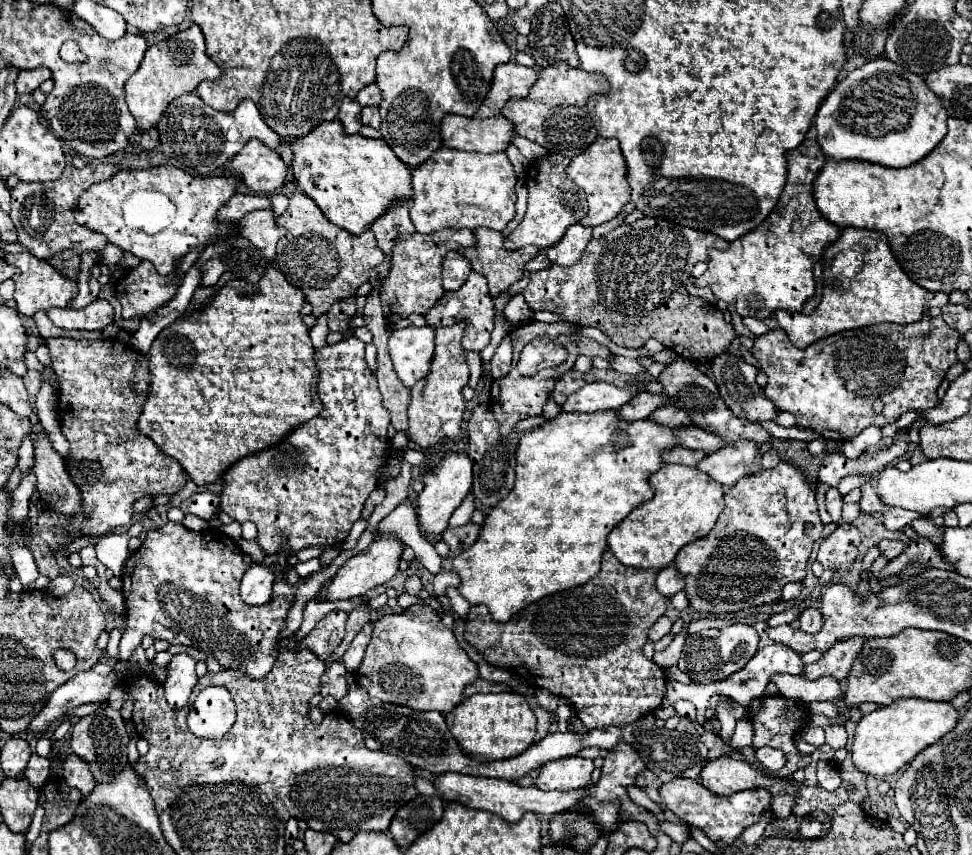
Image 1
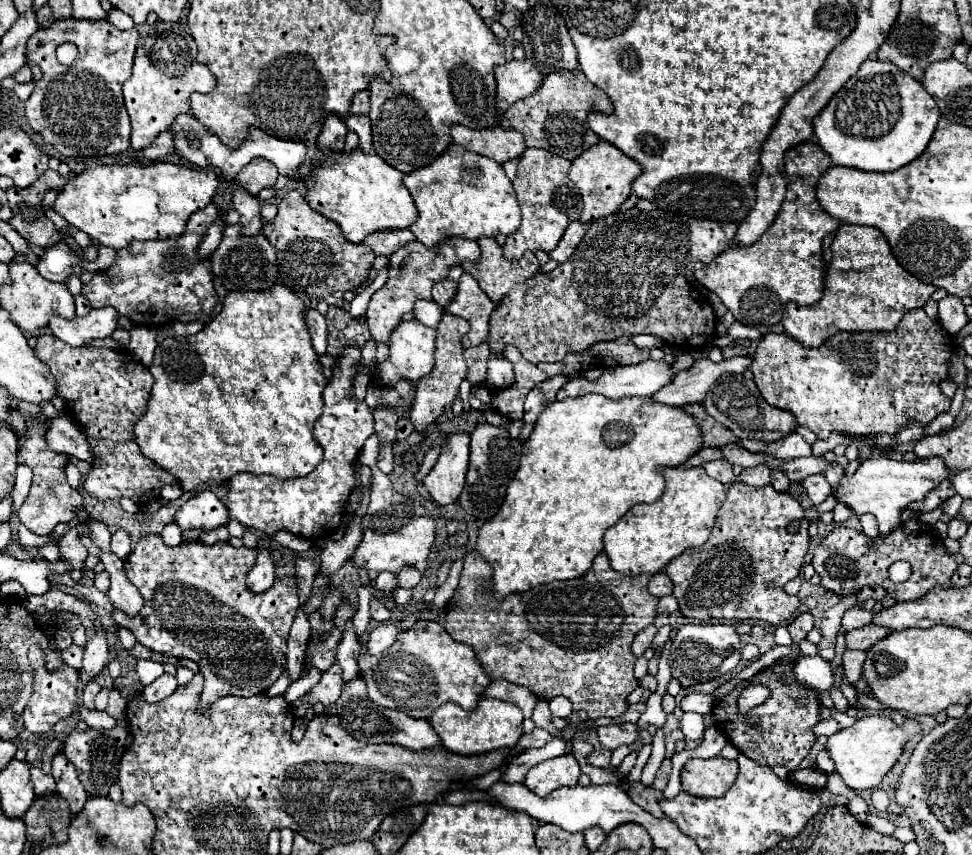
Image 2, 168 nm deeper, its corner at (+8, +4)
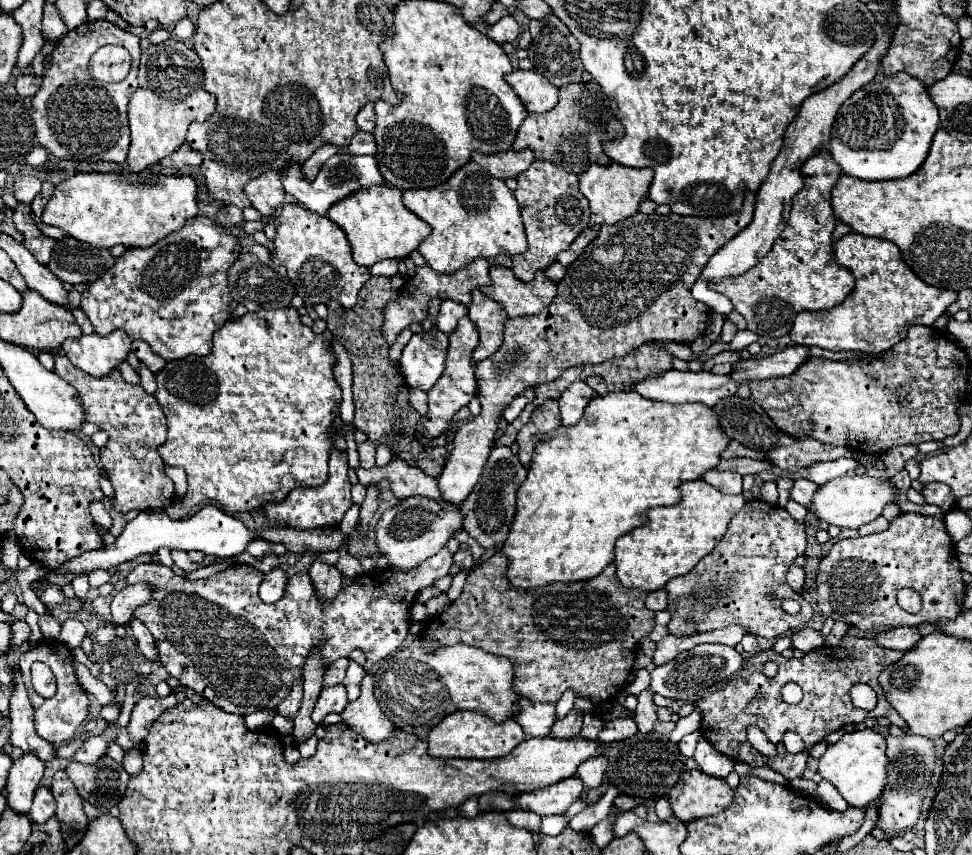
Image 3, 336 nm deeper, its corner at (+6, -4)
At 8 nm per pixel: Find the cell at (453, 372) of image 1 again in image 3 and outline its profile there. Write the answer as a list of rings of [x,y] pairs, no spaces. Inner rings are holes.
[[[465,316],[459,320],[457,328],[449,334],[449,350],[447,350],[447,362],[445,362],[445,372],[443,376],[437,380],[437,384],[427,392],[429,396],[429,412],[425,416],[425,428],[423,428],[423,436],[427,438],[435,438],[441,432],[447,430],[447,424],[451,420],[451,416],[461,408],[467,406],[469,400],[473,398],[475,390],[477,390],[477,378],[473,374],[471,368],[471,352],[475,350],[479,342],[479,334],[473,328],[473,322]]]

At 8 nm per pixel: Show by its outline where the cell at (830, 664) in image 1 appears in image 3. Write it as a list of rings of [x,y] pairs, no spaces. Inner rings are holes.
[[[901,626],[901,628],[893,628],[893,630],[887,630],[887,632],[881,632],[881,634],[875,634],[875,642],[881,644],[883,648],[889,648],[889,650],[901,650],[901,652],[907,652],[913,648],[913,644],[917,644],[921,638],[919,630],[917,628],[911,628],[911,626]]]

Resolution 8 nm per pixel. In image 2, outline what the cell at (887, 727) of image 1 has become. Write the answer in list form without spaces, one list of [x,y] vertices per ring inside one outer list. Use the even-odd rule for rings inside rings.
[[[863,716],[851,728],[839,730],[829,736],[827,752],[829,758],[835,762],[835,772],[841,774],[845,784],[857,792],[861,790],[875,790],[885,774],[893,768],[897,758],[903,752],[903,746],[919,732],[917,720],[905,720],[905,726],[895,726],[893,720],[883,716]]]

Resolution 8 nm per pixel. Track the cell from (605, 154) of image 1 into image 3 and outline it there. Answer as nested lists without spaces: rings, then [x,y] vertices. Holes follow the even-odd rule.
[[[617,162],[609,166],[591,164],[579,176],[579,190],[589,200],[591,206],[591,224],[615,224],[627,216],[633,216],[639,208],[639,202],[645,198],[651,180],[653,180],[653,170],[629,168]]]

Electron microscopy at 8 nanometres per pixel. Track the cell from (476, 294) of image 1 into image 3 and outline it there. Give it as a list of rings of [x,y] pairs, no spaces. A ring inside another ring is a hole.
[[[477,290],[473,292],[467,316],[473,320],[479,332],[479,346],[473,350],[473,360],[479,362],[497,352],[503,338],[503,322],[507,312],[497,302],[489,300],[481,290]]]

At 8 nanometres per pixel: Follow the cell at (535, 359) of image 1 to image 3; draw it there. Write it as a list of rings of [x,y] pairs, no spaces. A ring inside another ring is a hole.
[[[747,192],[743,210],[725,218],[695,218],[679,214],[661,216],[657,212],[637,212],[613,226],[601,226],[599,236],[567,268],[563,280],[557,282],[557,296],[553,298],[549,308],[533,316],[507,318],[503,344],[493,356],[477,364],[475,376],[479,382],[481,414],[475,416],[471,422],[465,422],[453,438],[453,448],[437,478],[443,500],[459,506],[469,496],[485,468],[503,406],[507,406],[523,388],[533,388],[537,384],[557,380],[567,368],[577,364],[601,364],[605,360],[625,356],[647,340],[675,340],[691,344],[693,340],[703,336],[707,330],[709,308],[691,296],[691,286],[699,278],[709,258],[751,222],[753,204],[755,194]]]

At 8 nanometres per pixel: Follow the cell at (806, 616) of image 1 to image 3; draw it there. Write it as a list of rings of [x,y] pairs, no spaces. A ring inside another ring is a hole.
[[[803,628],[803,630],[795,632],[791,636],[791,642],[793,642],[793,648],[799,648],[803,652],[811,652],[811,650],[817,650],[817,648],[823,646],[821,634],[813,628]]]

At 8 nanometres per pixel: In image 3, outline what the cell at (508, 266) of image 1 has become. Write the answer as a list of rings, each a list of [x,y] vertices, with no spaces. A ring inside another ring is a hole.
[[[493,264],[489,268],[491,286],[481,288],[491,300],[497,300],[509,316],[537,314],[551,304],[555,296],[555,282],[551,282],[545,272],[537,272],[533,282],[523,284],[515,278],[509,268]]]

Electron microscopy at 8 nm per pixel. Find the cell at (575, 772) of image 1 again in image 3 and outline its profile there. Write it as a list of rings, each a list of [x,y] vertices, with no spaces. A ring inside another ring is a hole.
[[[571,776],[569,780],[559,780],[549,788],[539,788],[537,792],[521,794],[517,798],[517,804],[521,810],[531,810],[541,816],[561,814],[581,796],[581,790],[583,790],[583,782]]]

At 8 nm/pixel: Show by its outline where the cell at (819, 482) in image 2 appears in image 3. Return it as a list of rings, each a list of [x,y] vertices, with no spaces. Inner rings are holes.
[[[799,478],[799,480],[795,480],[795,484],[793,484],[793,488],[791,488],[791,498],[793,498],[795,502],[803,504],[805,508],[809,508],[809,504],[813,502],[813,496],[815,496],[817,488],[819,488],[819,486],[813,484],[811,480]]]

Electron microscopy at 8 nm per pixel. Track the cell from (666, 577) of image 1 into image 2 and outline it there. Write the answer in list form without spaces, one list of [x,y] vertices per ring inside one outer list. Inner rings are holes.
[[[659,572],[659,574],[655,574],[655,576],[649,578],[647,590],[653,596],[659,596],[661,598],[661,596],[667,596],[667,594],[673,592],[673,584],[671,584],[671,580],[669,580],[669,576],[665,572]]]

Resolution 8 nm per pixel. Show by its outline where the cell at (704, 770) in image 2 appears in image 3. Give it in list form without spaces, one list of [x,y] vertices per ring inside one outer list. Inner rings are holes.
[[[685,770],[669,790],[673,814],[683,820],[719,814],[733,802],[733,788],[727,780],[713,778],[701,770]]]

